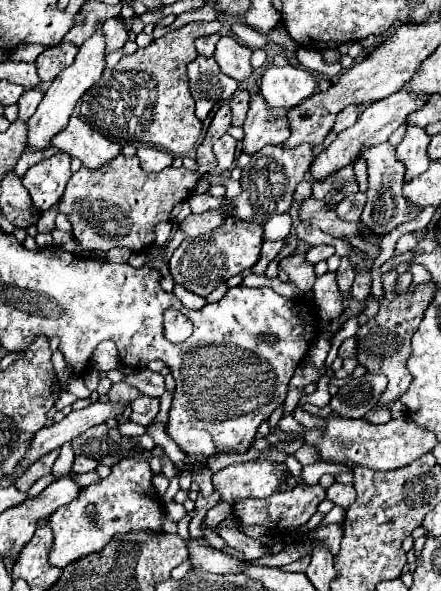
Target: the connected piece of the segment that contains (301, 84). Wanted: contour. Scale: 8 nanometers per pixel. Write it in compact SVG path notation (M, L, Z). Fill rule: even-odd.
M267 66L261 78L261 94L267 104L293 108L315 92L317 78L299 66Z

